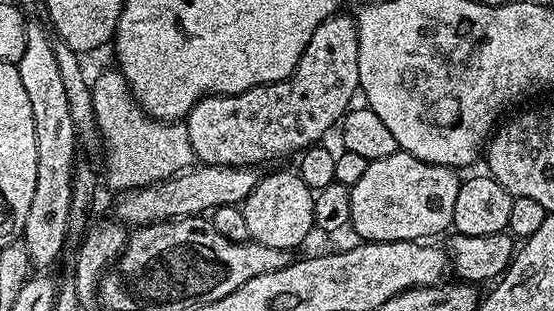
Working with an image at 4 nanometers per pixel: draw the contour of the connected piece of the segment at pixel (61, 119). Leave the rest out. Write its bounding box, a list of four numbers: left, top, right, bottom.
[17,20,77,271]

